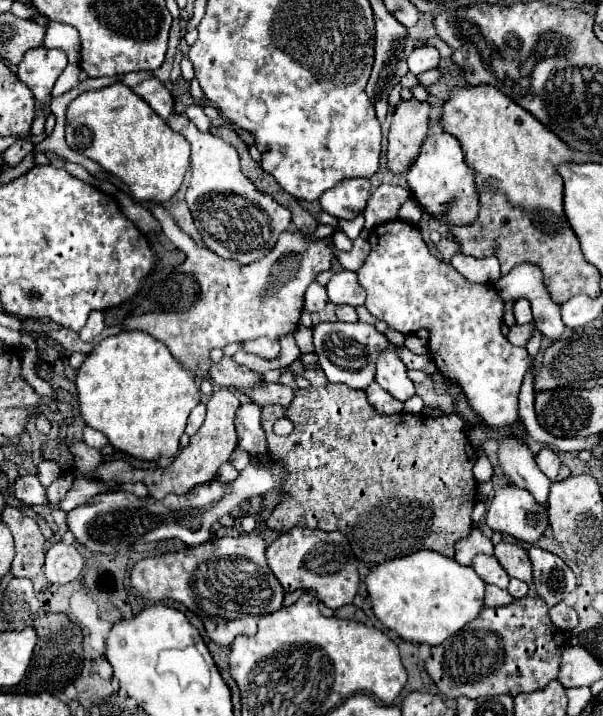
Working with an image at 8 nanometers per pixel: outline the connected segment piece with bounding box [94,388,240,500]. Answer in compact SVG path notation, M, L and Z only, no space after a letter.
M220 388L216 390L210 400L208 400L208 414L206 414L206 422L202 424L202 428L190 438L188 446L178 454L178 458L174 458L174 462L170 464L170 468L156 468L156 470L140 470L140 468L132 468L130 464L126 464L124 460L114 460L114 462L106 462L100 464L98 470L94 472L96 480L102 482L144 482L150 496L154 500L162 500L168 494L186 494L188 490L192 490L198 484L206 484L212 482L218 468L228 462L232 450L238 446L236 442L236 432L234 432L234 414L240 406L238 396L234 390L228 388Z

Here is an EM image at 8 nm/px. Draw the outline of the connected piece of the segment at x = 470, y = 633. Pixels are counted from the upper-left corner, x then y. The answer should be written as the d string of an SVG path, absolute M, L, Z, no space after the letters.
M526 596L520 600L514 600L512 606L502 608L484 608L480 612L480 618L468 622L460 634L454 634L448 638L448 642L442 642L440 646L432 648L432 654L424 660L424 668L438 686L440 694L456 700L458 696L466 698L486 698L486 696L516 696L520 692L534 692L544 686L548 686L550 680L558 676L560 670L560 654L564 648L562 632L552 626L552 620L548 618L548 606L540 596Z

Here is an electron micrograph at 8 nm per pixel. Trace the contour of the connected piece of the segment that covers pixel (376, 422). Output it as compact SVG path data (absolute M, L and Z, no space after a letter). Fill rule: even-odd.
M306 368L306 380L312 380L312 386L302 390L302 388L296 388L294 390L294 398L290 402L288 408L280 406L280 404L270 404L270 406L264 406L262 408L262 428L266 432L266 446L268 446L268 456L276 462L280 462L284 468L288 468L288 478L284 480L284 486L282 486L282 498L280 502L276 504L276 508L272 510L270 518L266 520L266 526L272 528L272 530L278 530L278 532L288 532L292 528L302 526L302 528L312 528L312 530L324 530L324 532L340 532L348 538L354 554L360 558L360 560L366 560L366 562L372 562L372 564L380 564L380 562L386 562L386 560L392 560L396 556L408 556L408 554L414 554L414 552L420 552L420 550L434 550L434 552L440 552L448 558L454 556L454 544L456 540L464 538L470 534L472 530L472 508L476 504L476 480L472 476L472 468L474 468L474 462L476 462L476 452L472 448L472 444L468 442L466 438L466 432L464 432L464 420L458 416L458 414L444 414L444 416L438 416L438 418L432 418L432 416L426 416L420 418L420 414L376 414L376 410L372 410L370 402L368 402L368 396L364 390L352 390L348 386L340 386L340 384L332 384L328 382L328 378L324 378L324 372L318 370L318 368ZM278 418L290 418L292 424L294 424L294 432L290 436L276 436L272 426Z

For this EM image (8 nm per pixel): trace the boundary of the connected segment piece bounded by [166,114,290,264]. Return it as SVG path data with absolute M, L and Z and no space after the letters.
M172 114L172 118L166 122L172 130L184 134L192 146L192 178L188 184L186 202L204 244L218 256L234 258L242 264L250 264L268 254L278 236L288 230L290 210L280 206L268 194L256 190L256 186L242 174L238 154L228 142L210 132L200 132L184 114Z

